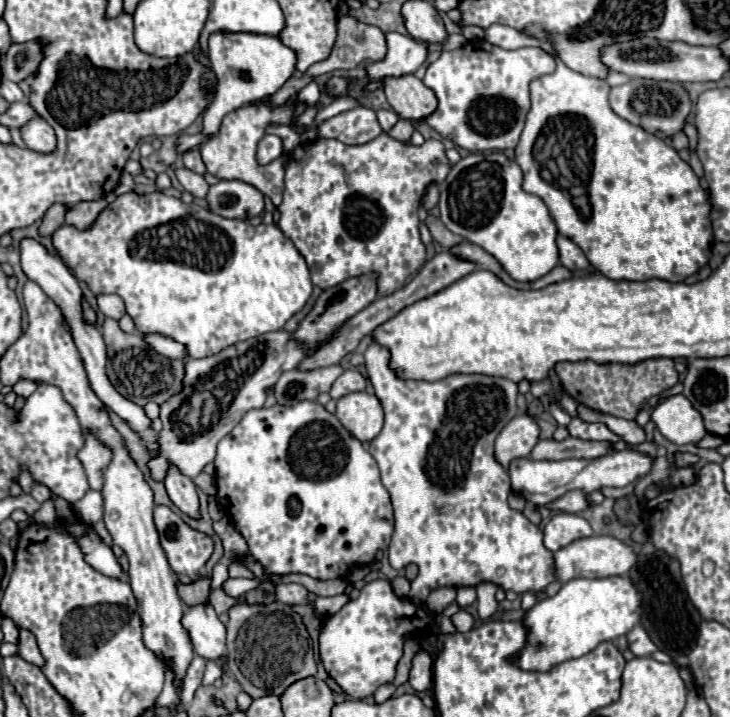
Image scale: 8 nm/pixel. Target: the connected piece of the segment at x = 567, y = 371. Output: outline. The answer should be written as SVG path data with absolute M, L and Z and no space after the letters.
M649 358L637 364L597 364L591 360L557 362L555 372L563 390L579 404L625 420L635 420L649 398L659 396L679 382L679 372L675 370L675 362L671 358Z

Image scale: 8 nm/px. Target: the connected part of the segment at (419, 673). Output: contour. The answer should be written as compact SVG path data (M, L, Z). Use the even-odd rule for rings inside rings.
M419 650L415 654L415 658L413 658L409 684L417 692L423 692L423 690L431 688L431 684L433 684L433 660L431 660L431 656L425 650Z

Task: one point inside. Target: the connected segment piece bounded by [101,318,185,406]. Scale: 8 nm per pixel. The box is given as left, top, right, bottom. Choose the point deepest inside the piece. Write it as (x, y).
(136, 372)

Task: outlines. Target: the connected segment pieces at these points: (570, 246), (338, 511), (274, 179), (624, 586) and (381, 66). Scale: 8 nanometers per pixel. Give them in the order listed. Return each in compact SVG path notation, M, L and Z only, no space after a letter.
M557 236L557 248L559 248L559 262L569 270L587 270L589 260L585 258L583 250L569 238Z
M299 402L299 406L289 406L289 408L275 404L271 408L247 412L243 416L243 420L235 426L235 430L231 430L231 434L227 434L227 438L223 438L223 442L219 442L215 468L217 468L217 474L215 474L215 478L217 478L217 502L229 512L235 528L247 540L249 552L253 554L253 558L257 562L261 562L267 568L267 572L273 572L273 574L299 572L299 574L307 574L307 576L319 578L319 580L331 580L331 578L339 578L339 576L347 578L355 566L371 564L375 560L375 554L379 550L387 550L387 546L391 542L391 536L395 530L393 506L391 506L391 500L389 500L385 486L381 484L377 462L363 448L363 444L351 432L347 432L343 428L343 424L337 420L337 416L329 414L317 402Z
M311 82L307 84L303 90L299 90L297 94L297 100L291 104L283 104L283 106L269 106L265 100L261 102L253 102L253 104L245 104L237 110L233 110L231 114L227 114L223 118L223 124L221 124L221 130L215 138L207 140L203 146L201 146L201 156L203 156L203 162L207 166L207 172L217 176L217 178L223 178L223 180L241 180L241 182L247 182L251 186L255 186L257 190L261 190L265 196L269 196L273 200L275 206L279 206L281 202L281 194L283 194L283 188L285 188L285 156L261 166L255 158L255 150L257 150L257 142L265 136L265 130L273 124L291 124L291 120L295 118L295 110L299 104L317 104L319 102L319 86L317 82Z
M615 576L615 578L573 578L573 580L565 582L555 596L549 596L545 600L535 602L535 606L523 614L521 624L527 628L527 640L525 640L523 648L511 658L511 662L515 666L519 666L521 670L547 672L565 660L579 658L579 656L591 652L601 642L625 636L635 624L639 624L639 614L641 614L639 594L635 594L635 586L631 586L631 582L627 582L627 578L621 578L621 576Z
M387 32L385 40L387 40L387 58L367 66L369 90L379 88L385 76L413 74L427 58L427 42L419 42L411 36L403 36L397 32Z

